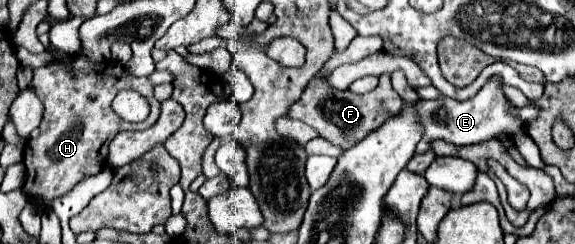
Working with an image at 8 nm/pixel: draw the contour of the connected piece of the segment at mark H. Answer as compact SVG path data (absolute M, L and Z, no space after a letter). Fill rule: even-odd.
M77 54L69 64L53 62L43 68L35 68L31 88L43 102L45 110L39 124L41 134L35 140L29 140L25 148L25 166L29 174L25 190L43 208L47 208L53 198L67 194L89 174L99 174L103 170L105 156L101 160L101 148L105 148L115 138L115 134L125 130L151 128L161 114L161 102L153 98L153 84L149 78L137 78L113 60L91 62L87 56ZM125 88L135 90L149 100L151 114L145 122L131 124L113 112L111 102Z

